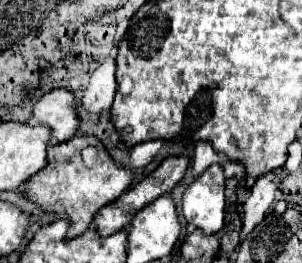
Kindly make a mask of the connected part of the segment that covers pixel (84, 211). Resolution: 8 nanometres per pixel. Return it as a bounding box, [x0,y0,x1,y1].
[26,136,134,238]

